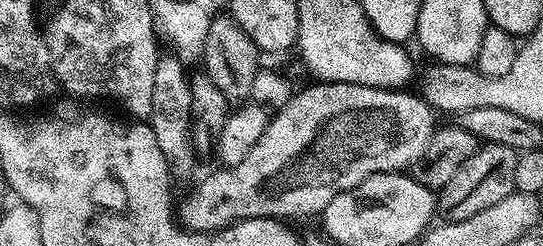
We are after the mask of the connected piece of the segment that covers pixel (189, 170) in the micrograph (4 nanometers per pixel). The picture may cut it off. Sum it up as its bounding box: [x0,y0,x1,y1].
[147,55,195,181]

